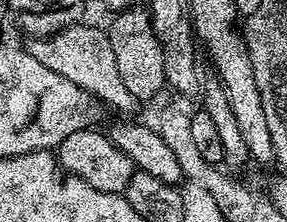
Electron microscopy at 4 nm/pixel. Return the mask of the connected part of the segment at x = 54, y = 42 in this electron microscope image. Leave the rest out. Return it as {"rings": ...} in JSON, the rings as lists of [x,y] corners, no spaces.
{"rings":[[[74,24],[62,30],[60,34],[53,34],[49,38],[29,38],[27,49],[39,64],[51,68],[51,72],[59,72],[59,76],[71,80],[79,88],[94,94],[98,101],[127,114],[133,114],[139,109],[135,96],[127,90],[123,79],[119,76],[119,67],[115,64],[115,51],[111,48],[111,40],[104,29],[97,26]]]}

